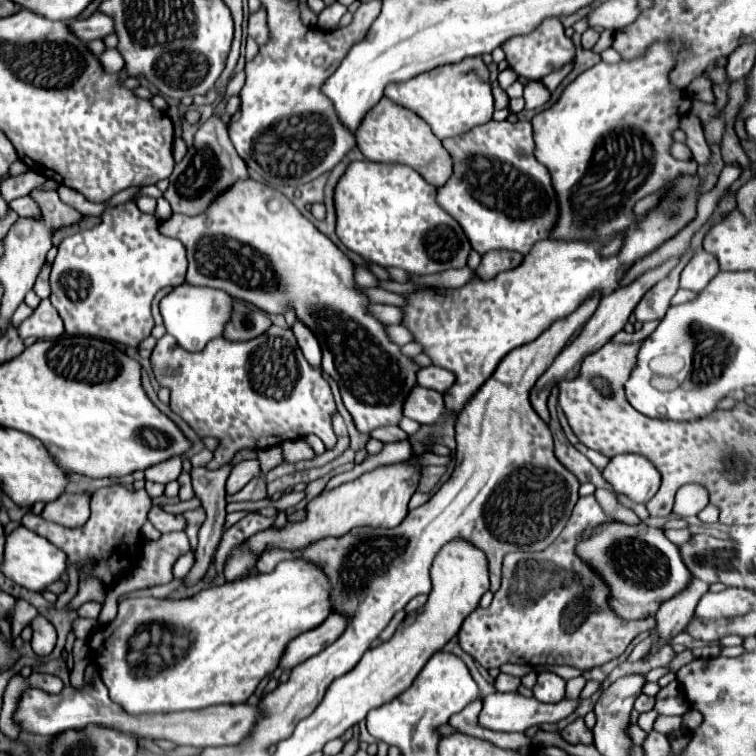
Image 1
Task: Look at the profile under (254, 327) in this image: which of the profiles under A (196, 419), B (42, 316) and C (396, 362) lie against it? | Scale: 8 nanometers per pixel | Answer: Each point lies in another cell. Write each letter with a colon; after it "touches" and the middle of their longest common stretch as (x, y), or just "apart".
A: touches (249, 339)
B: apart
C: touches (243, 300)

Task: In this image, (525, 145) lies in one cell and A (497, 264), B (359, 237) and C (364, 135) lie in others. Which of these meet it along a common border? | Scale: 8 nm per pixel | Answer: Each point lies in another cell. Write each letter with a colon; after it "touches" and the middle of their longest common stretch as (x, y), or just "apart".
A: touches (505, 250)
B: touches (453, 218)
C: touches (452, 164)

